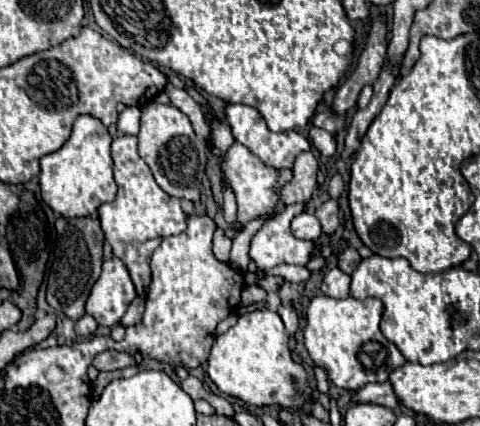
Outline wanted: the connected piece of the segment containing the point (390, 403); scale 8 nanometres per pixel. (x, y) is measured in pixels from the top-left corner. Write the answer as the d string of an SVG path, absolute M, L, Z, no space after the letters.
M386 381L386 383L368 383L366 387L362 387L356 393L354 399L358 403L376 403L376 405L382 405L382 407L388 407L388 409L396 409L400 405L396 401L396 393L394 393L390 381Z

